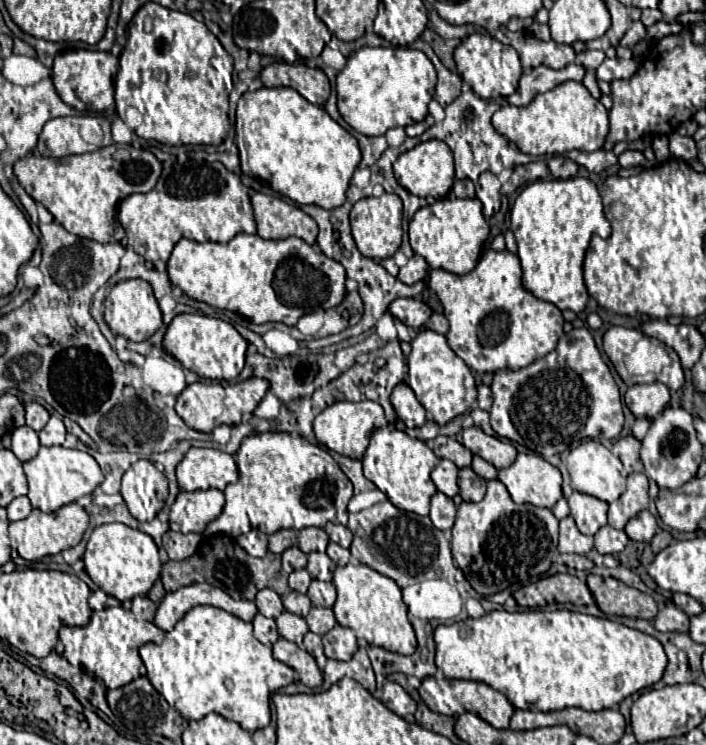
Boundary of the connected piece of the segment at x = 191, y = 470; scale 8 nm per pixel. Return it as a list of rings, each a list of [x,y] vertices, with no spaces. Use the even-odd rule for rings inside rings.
[[[191,447],[177,465],[177,483],[183,491],[205,491],[211,487],[223,491],[225,485],[235,483],[237,479],[235,457],[219,449]]]

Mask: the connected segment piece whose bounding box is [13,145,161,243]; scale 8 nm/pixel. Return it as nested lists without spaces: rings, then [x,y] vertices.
[[[109,145],[93,153],[85,155],[69,155],[63,159],[51,159],[41,155],[27,155],[15,163],[15,175],[23,189],[39,203],[47,207],[47,211],[59,221],[69,233],[85,239],[93,239],[99,243],[117,242],[113,239],[115,231],[115,211],[117,203],[131,193],[147,193],[155,187],[161,175],[161,163],[151,151],[135,151],[131,145]]]

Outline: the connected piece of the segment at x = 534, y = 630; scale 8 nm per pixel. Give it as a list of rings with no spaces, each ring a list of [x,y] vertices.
[[[531,609],[513,613],[494,610],[479,619],[439,625],[435,629],[435,643],[435,665],[443,671],[447,679],[471,679],[487,683],[493,689],[501,691],[515,709],[545,713],[567,707],[579,707],[585,711],[615,709],[625,697],[645,687],[653,687],[663,677],[669,663],[663,645],[655,637],[609,619],[583,615],[567,609]]]

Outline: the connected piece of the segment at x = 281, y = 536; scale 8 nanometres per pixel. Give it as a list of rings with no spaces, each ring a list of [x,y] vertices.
[[[281,529],[273,535],[269,535],[269,551],[273,553],[283,553],[289,547],[297,545],[297,531],[293,529]]]

